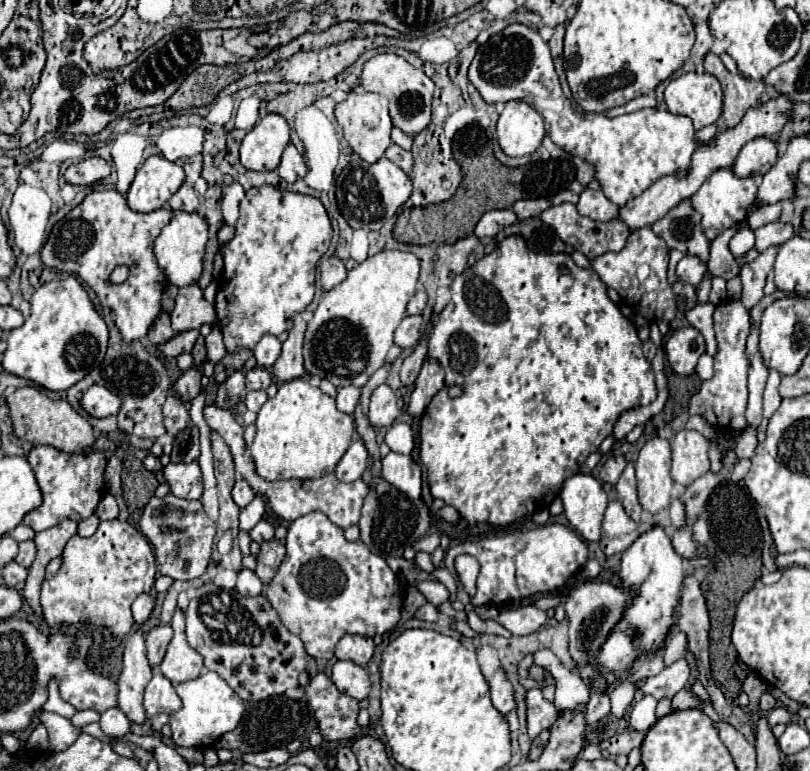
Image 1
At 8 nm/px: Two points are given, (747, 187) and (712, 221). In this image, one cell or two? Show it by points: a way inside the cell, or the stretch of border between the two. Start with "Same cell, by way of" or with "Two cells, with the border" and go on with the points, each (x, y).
Same cell, by way of (750, 193), (719, 209)

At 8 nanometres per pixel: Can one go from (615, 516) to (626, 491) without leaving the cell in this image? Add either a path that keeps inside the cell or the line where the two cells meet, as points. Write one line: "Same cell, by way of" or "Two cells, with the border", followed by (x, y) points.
Two cells, with the border (614, 497), (616, 499), (619, 499), (619, 502), (621, 502), (621, 504), (624, 506), (625, 512), (635, 522), (640, 522), (644, 520)

